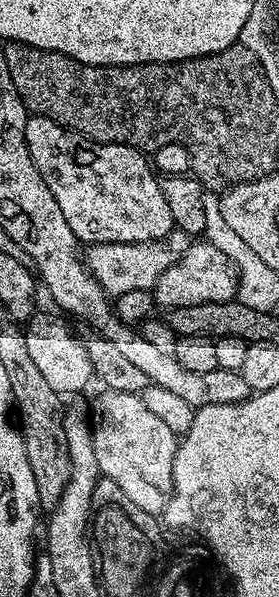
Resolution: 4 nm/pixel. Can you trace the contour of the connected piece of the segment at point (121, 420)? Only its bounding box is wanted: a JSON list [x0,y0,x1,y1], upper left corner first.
[91,389,180,517]

